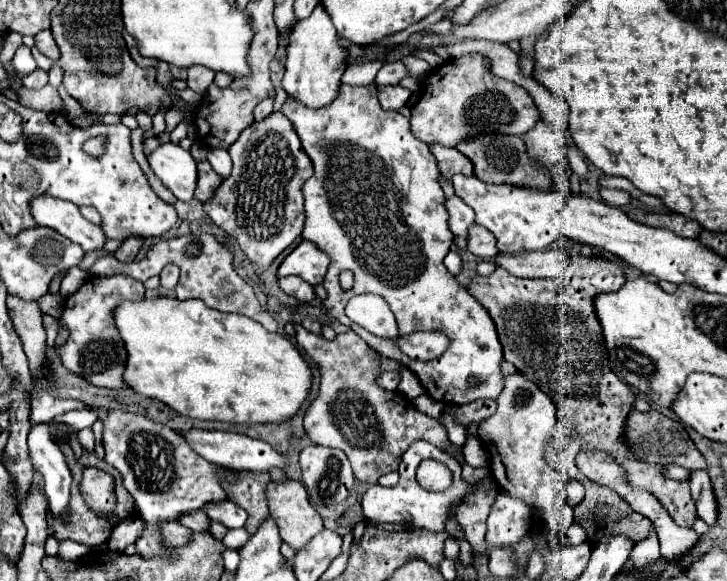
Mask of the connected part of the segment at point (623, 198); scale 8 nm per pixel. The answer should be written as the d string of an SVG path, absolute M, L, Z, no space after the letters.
M602 188L602 190L600 190L600 196L602 196L608 204L614 204L614 206L626 206L628 202L632 202L632 196L630 196L628 192L622 192L622 190Z

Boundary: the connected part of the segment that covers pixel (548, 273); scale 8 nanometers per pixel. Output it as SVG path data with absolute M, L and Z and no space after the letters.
M558 248L524 254L504 254L496 264L518 278L556 278L570 266L570 254Z

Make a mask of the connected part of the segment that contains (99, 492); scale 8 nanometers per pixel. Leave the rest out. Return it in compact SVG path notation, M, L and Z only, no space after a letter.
M84 468L80 490L94 512L108 514L114 510L114 486L110 474L98 468Z

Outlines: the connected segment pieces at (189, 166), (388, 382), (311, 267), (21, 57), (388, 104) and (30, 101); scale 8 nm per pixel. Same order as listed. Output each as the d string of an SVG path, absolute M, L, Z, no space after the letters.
M160 144L148 154L148 164L156 178L182 202L190 202L196 188L196 162L178 144Z
M382 372L378 378L378 384L386 390L396 390L400 384L400 374L398 372Z
M302 240L278 266L278 276L300 276L308 284L316 286L322 282L328 270L330 258L318 250L312 242Z
M20 46L12 58L12 64L14 64L14 70L20 78L32 74L36 70L36 60L32 58L30 54L30 48L28 46Z
M380 86L378 88L378 100L384 110L400 110L402 106L406 106L410 94L412 92L402 86Z
M50 84L40 88L40 90L28 90L28 88L20 88L16 90L16 94L20 96L20 104L34 108L34 110L44 110L44 112L52 112L52 110L62 110L62 98L58 94L56 88L52 88Z

